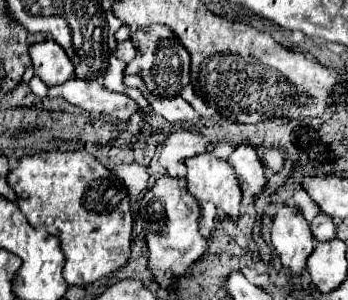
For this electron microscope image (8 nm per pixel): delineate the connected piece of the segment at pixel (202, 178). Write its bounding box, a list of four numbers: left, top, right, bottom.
[185,152,241,220]

